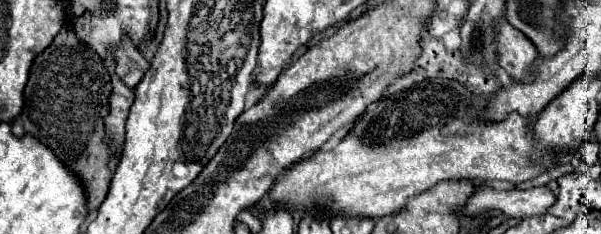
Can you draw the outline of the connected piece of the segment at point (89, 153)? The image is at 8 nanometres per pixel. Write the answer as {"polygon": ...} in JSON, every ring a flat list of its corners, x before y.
{"polygon":[[64,25,56,39,36,55,24,87,24,109,20,119,26,133,46,143,72,171,84,179,88,209,98,209,110,187,110,145,106,143,106,117,110,111,112,81,96,51,92,51,72,27]]}

